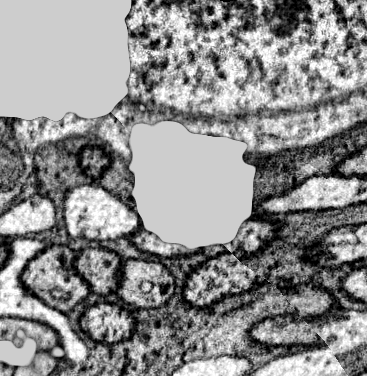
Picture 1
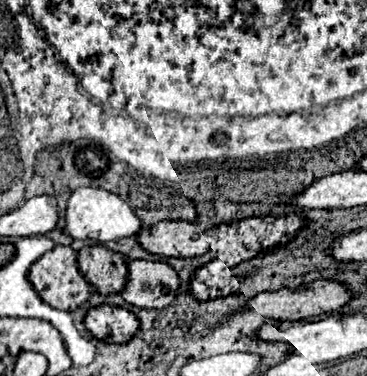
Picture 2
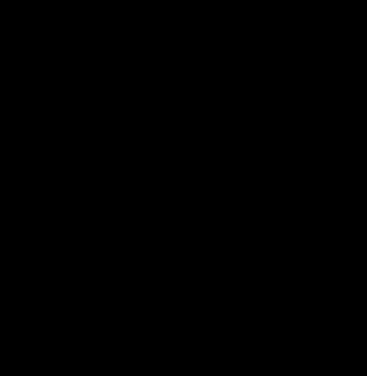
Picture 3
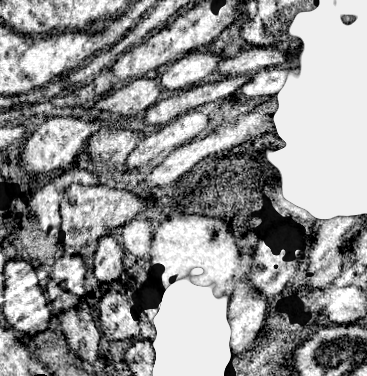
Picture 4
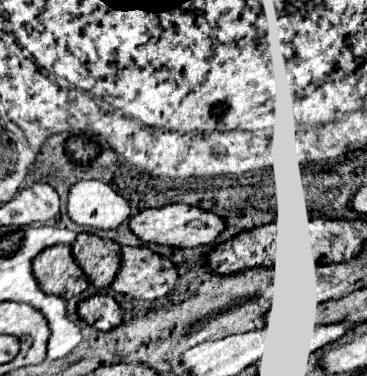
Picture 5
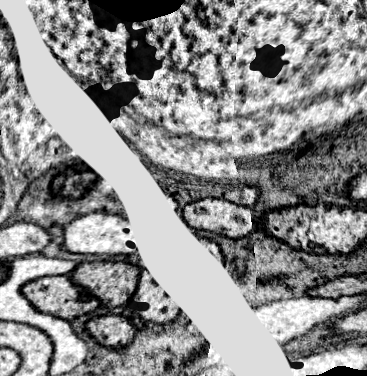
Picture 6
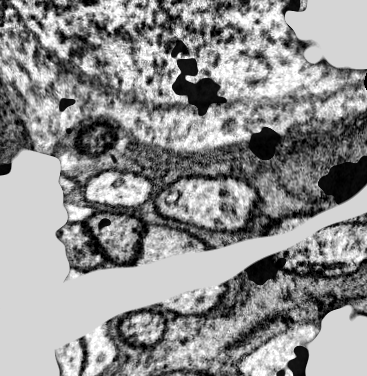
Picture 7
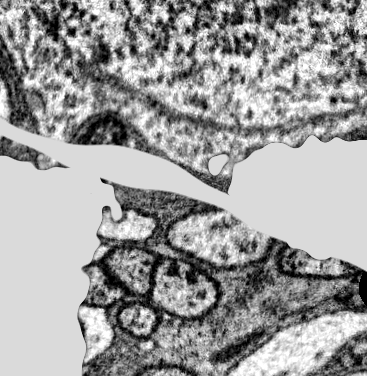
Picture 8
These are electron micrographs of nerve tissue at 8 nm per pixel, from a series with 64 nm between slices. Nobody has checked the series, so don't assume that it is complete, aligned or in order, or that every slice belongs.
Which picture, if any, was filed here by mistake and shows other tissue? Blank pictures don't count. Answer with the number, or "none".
4

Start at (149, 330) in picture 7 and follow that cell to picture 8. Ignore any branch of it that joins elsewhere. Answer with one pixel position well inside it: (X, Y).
(138, 320)

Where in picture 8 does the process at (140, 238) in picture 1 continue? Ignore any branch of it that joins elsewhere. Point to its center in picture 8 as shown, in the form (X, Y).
(224, 239)

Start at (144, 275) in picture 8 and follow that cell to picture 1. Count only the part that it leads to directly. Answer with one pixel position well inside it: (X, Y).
(101, 268)

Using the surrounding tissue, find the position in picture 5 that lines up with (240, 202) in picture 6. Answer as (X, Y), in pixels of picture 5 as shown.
(214, 206)

